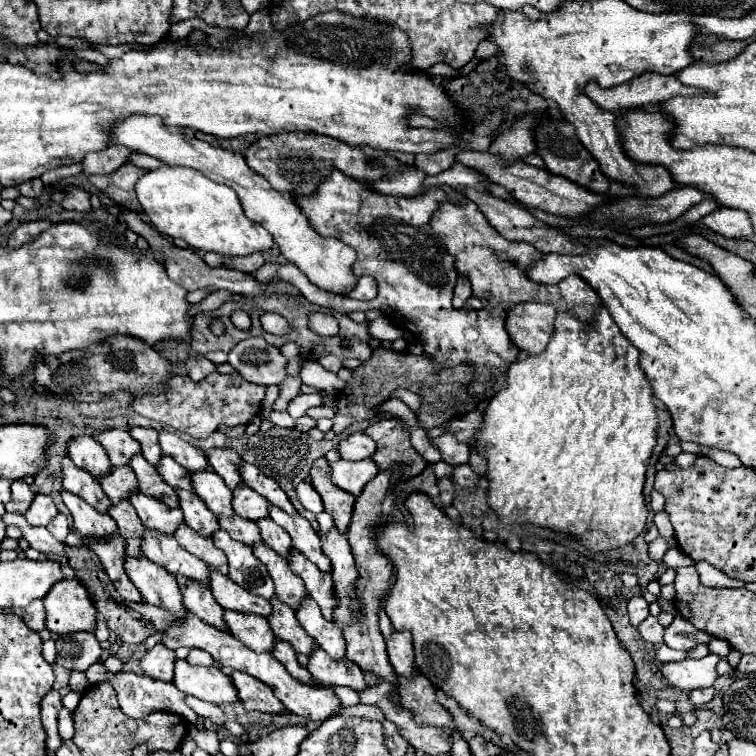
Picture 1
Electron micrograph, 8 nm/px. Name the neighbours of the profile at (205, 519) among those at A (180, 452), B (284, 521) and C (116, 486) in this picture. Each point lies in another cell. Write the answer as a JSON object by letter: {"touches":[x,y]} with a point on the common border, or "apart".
{"A":"apart","B":"apart","C":"apart"}

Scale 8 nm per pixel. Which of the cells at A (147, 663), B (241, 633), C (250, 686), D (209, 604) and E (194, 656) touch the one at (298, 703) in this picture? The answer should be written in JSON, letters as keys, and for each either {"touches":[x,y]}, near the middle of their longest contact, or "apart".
{"A":{"touches":[167,647]},"B":{"touches":[247,646]},"C":{"touches":[265,684]},"D":{"touches":[206,623]},"E":{"touches":[208,653]}}

